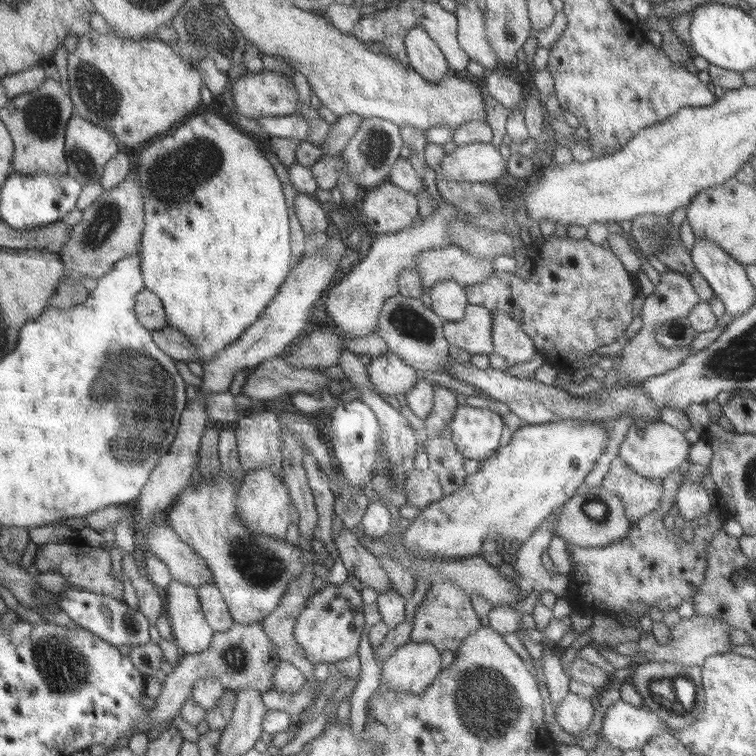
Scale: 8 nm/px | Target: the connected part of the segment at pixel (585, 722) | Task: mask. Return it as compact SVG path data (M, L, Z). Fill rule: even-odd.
M570 692L556 707L555 719L565 732L572 735L590 726L592 714L594 714L594 706L590 704L590 700Z

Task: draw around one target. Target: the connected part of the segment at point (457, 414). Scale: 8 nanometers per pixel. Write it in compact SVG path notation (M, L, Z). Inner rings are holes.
M468 404L456 406L448 425L452 429L451 439L456 448L470 460L486 461L492 456L490 452L500 448L504 424L502 418L488 408L482 410Z

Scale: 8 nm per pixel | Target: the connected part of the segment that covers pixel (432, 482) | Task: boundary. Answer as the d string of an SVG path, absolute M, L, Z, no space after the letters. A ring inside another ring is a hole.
M414 468L408 471L408 479L404 483L404 494L406 494L406 505L423 509L432 501L440 500L444 496L444 490L434 470Z

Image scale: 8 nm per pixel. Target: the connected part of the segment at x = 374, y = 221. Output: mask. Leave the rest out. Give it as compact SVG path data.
M390 180L384 181L368 194L357 206L368 228L379 234L395 233L414 224L418 216L416 196L408 194Z

